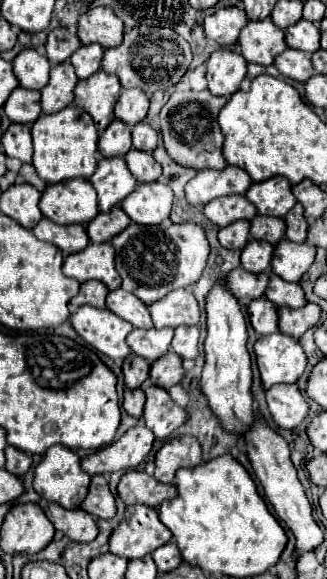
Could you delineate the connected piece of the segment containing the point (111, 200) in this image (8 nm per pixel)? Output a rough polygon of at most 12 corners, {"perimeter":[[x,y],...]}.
{"perimeter":[[102,157],[90,183],[104,213],[136,187],[122,157]]}

